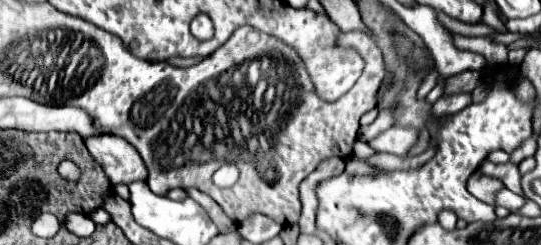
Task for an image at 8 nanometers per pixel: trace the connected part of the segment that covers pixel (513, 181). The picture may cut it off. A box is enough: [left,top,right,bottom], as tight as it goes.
[479,160,523,196]

